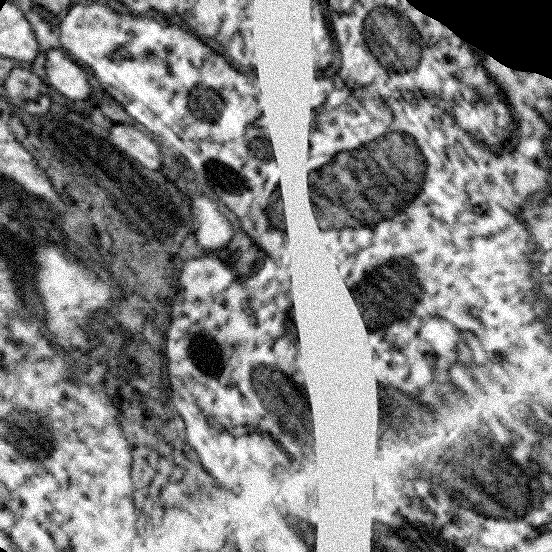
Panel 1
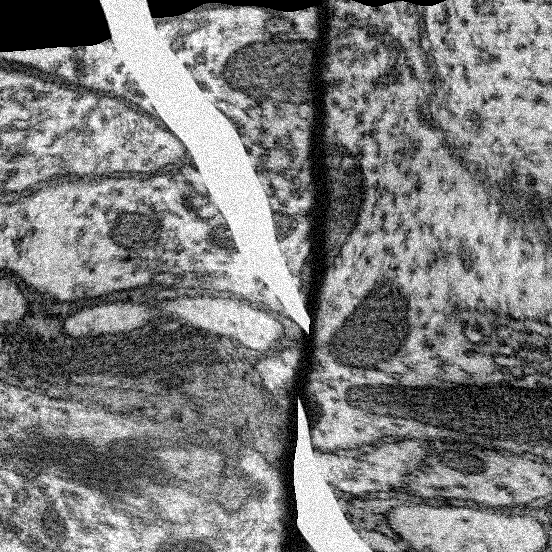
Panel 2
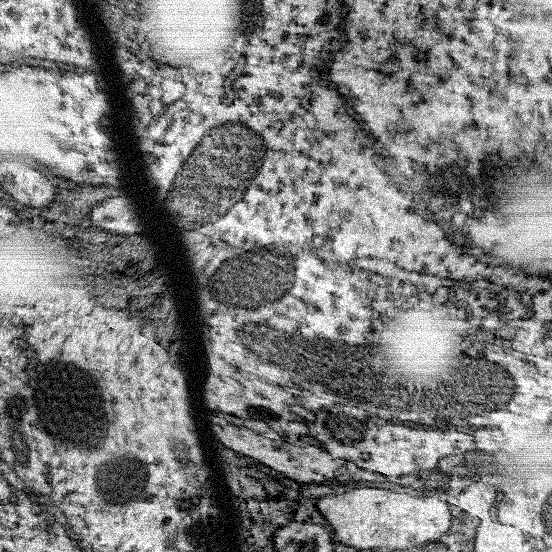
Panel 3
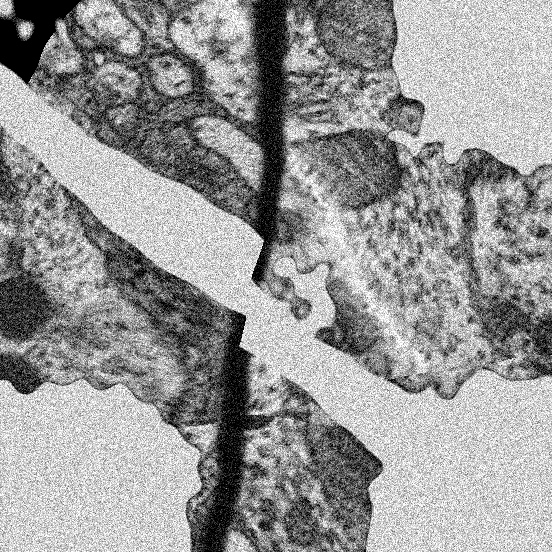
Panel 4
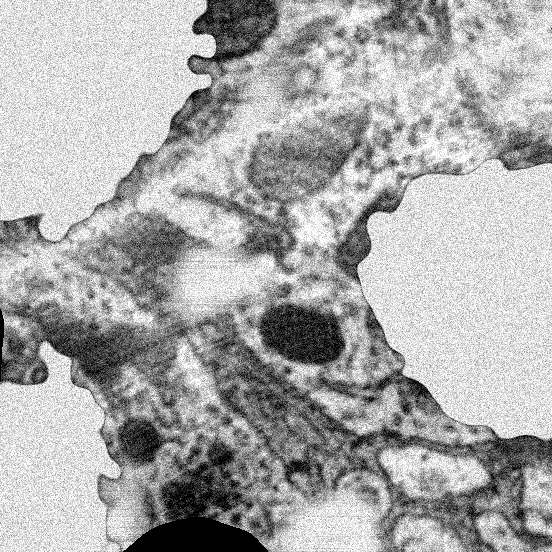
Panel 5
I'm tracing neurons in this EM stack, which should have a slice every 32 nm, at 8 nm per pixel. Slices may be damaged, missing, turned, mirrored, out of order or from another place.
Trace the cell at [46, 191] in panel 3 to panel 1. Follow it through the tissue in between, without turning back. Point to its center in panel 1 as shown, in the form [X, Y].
[67, 78]

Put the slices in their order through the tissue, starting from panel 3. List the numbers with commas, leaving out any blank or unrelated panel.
3, 4, 5, 2, 1

